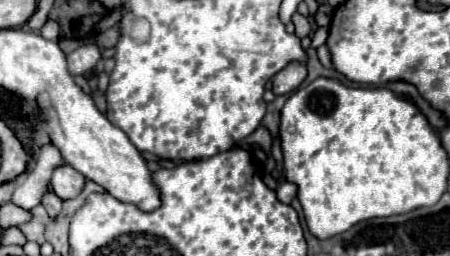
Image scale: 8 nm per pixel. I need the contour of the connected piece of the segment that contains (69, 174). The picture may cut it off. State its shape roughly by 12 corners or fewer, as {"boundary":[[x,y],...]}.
{"boundary":[[71,165],[57,167],[51,191],[75,199],[87,179]]}

